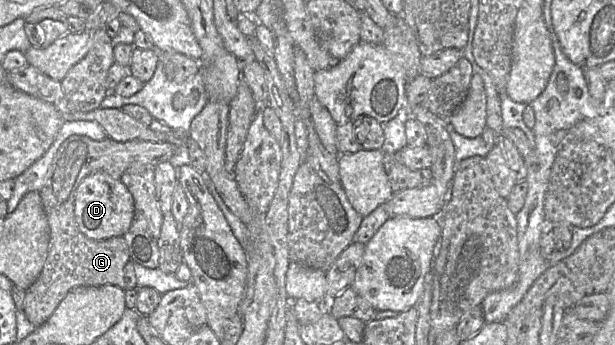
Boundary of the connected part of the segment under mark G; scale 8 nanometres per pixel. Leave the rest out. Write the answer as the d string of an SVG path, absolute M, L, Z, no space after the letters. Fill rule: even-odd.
M72 135L62 143L40 191L50 229L48 256L39 277L25 291L23 311L35 327L45 323L67 293L76 287L110 284L128 290L124 267L131 259L124 237L91 240L78 228L74 205L76 191L82 180L95 172L105 172L114 179L120 179L131 166L155 167L161 162L169 161L177 149L178 146L171 143L140 140L117 142L110 137L95 141L81 135Z

